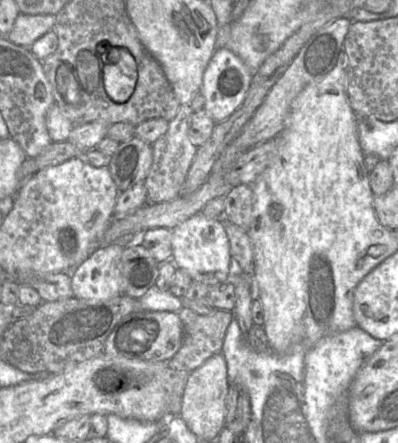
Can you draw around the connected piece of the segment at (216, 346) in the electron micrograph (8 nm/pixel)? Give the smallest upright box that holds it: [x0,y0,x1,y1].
[167,307,233,374]

